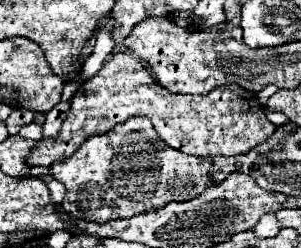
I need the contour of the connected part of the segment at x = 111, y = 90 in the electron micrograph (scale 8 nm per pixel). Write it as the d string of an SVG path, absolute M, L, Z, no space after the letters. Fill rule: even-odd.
M116 52L96 76L78 86L70 100L70 110L62 122L58 138L54 142L38 140L38 158L34 158L32 150L26 162L30 162L30 166L52 166L54 162L72 156L86 138L104 134L106 130L112 130L114 124L132 116L150 118L166 146L194 156L234 156L248 152L250 148L264 142L276 128L260 108L258 96L238 84L218 86L206 96L172 94L162 88L136 58L126 52Z

